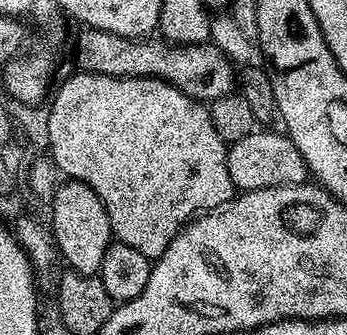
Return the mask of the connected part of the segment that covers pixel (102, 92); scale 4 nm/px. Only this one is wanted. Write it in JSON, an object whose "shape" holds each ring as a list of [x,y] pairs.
{"shape":[[[76,71],[73,77],[66,78],[57,89],[55,86],[50,97],[51,101],[52,105],[47,106],[50,127],[50,143],[47,152],[50,154],[52,164],[61,174],[65,173],[63,175],[65,178],[85,181],[98,195],[98,199],[102,199],[106,207],[106,215],[110,219],[112,236],[115,240],[126,243],[126,247],[134,247],[134,251],[142,251],[142,255],[150,259],[158,259],[189,221],[201,213],[221,208],[227,201],[237,196],[237,187],[231,181],[227,167],[229,146],[218,135],[218,131],[214,131],[214,123],[208,114],[209,106],[188,97],[182,90],[175,89],[169,81],[160,81],[157,77],[115,77]]]}

